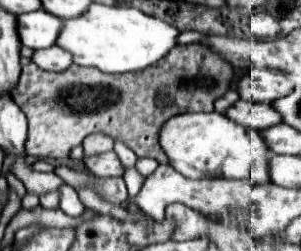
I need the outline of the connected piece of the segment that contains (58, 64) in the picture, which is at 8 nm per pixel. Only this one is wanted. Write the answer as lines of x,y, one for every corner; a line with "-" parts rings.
49,46
49,48
43,48
43,50
37,50
31,60
41,68
41,70
49,70
49,72
61,72
61,70
67,70
73,60
71,60
71,54
61,50
59,46

